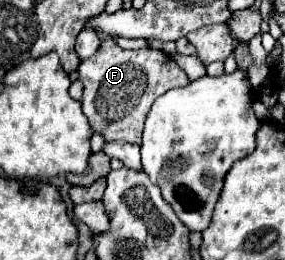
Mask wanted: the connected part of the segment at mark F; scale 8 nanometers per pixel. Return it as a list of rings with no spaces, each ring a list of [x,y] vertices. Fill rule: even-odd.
[[[105,37],[97,53],[91,59],[81,61],[77,73],[83,83],[83,113],[93,131],[101,133],[105,141],[127,141],[137,145],[141,143],[143,123],[153,101],[169,89],[185,87],[189,83],[187,75],[165,51],[127,51],[121,49],[113,37]]]

